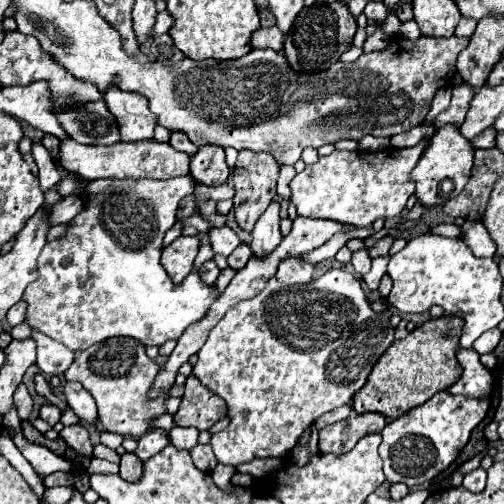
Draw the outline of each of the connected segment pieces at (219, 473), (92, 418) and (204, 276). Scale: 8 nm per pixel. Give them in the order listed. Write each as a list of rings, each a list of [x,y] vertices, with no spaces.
[[[217,464],[215,470],[211,472],[215,486],[221,488],[223,492],[231,492],[233,490],[233,484],[231,484],[231,476],[233,474],[235,474],[235,468],[233,466],[223,466],[223,464]]]
[[[65,382],[63,394],[65,394],[65,398],[67,398],[69,408],[71,408],[83,422],[97,426],[97,408],[95,408],[95,400],[91,398],[91,394],[85,392],[85,388],[83,388],[81,384]]]
[[[207,260],[197,272],[199,272],[199,278],[205,284],[213,284],[217,280],[217,276],[219,276],[219,268],[217,268],[217,264],[213,260]]]

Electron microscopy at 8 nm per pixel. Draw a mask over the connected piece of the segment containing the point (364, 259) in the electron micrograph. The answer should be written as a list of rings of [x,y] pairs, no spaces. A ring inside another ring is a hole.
[[[359,250],[359,252],[353,252],[351,264],[353,264],[355,272],[363,276],[363,274],[367,274],[369,268],[371,268],[371,258],[369,258],[369,254],[367,254],[365,250]]]

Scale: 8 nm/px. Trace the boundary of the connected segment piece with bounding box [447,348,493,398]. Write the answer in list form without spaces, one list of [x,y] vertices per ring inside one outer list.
[[[459,348],[457,360],[461,364],[461,368],[463,368],[463,374],[447,392],[467,394],[467,396],[473,396],[473,398],[479,398],[479,396],[487,398],[491,394],[491,388],[493,388],[493,376],[479,362],[479,354],[475,350],[471,350],[471,348],[469,350]]]

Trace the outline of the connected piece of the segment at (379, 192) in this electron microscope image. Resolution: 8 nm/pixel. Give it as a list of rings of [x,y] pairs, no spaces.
[[[423,140],[413,148],[385,148],[371,154],[335,150],[291,180],[291,202],[297,206],[299,216],[335,220],[359,228],[371,226],[377,218],[397,216],[415,192],[415,182],[409,174],[427,146],[429,140]]]

